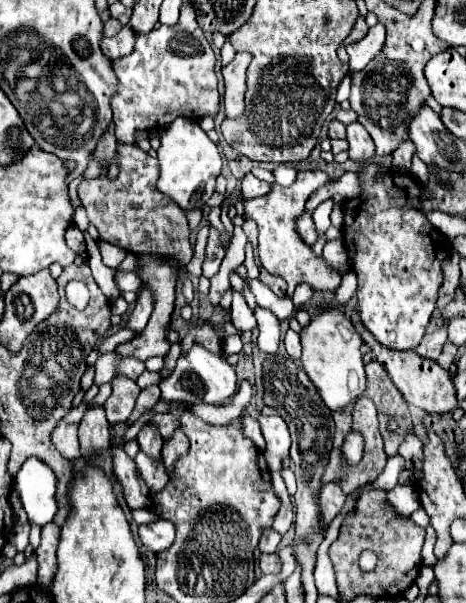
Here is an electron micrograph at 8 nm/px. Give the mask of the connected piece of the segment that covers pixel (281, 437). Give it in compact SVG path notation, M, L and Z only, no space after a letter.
M258 416L262 436L266 440L264 460L270 470L282 470L282 458L290 450L290 432L280 416Z

